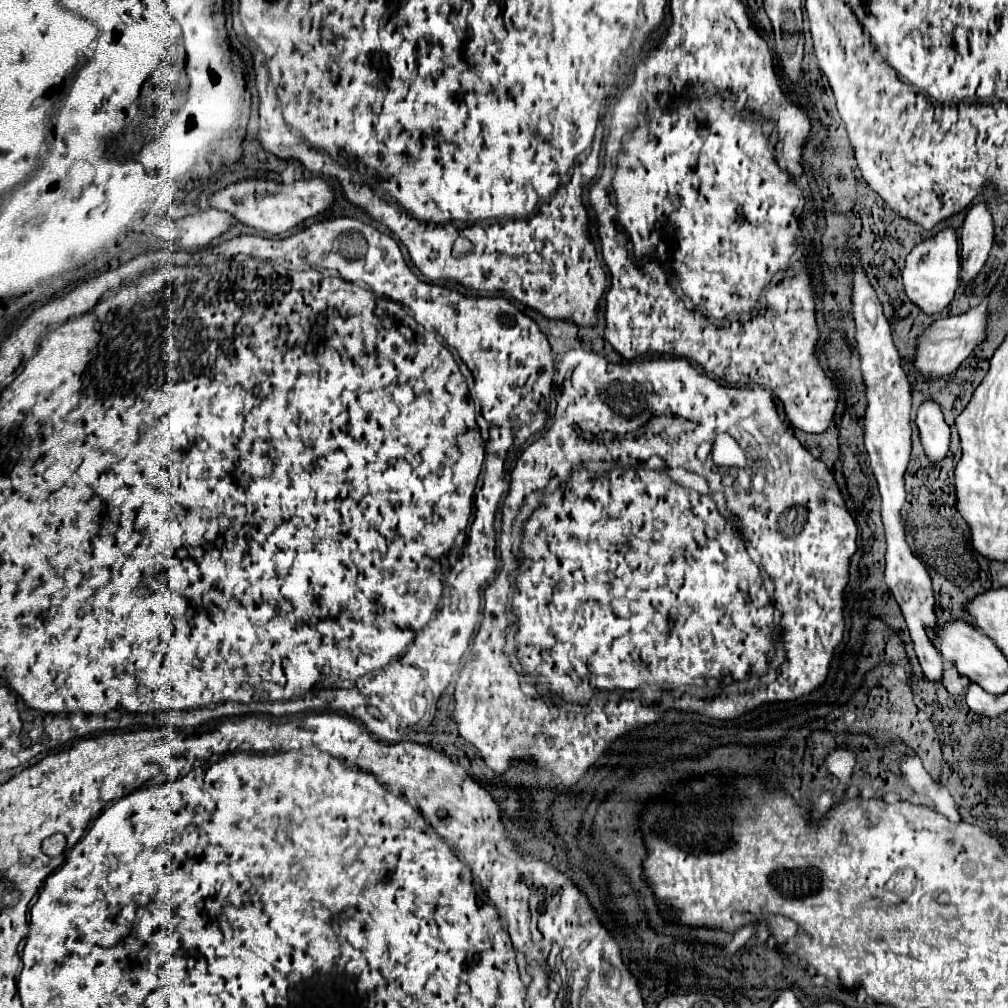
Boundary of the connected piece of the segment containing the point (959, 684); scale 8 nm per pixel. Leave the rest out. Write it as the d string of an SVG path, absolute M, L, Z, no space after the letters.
M946 662L944 664L944 674L942 674L942 684L944 688L952 694L952 696L960 696L966 692L966 686L970 684L970 680L962 674L958 674L958 670L954 668L954 664Z

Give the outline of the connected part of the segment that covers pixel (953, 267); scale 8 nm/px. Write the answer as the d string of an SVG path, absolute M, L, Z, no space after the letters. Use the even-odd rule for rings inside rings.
M946 228L938 232L934 238L920 242L914 246L914 250L906 258L906 268L902 272L904 278L904 290L908 298L928 316L940 314L954 298L954 292L958 288L958 270L960 270L960 258L958 258L958 238L952 228Z

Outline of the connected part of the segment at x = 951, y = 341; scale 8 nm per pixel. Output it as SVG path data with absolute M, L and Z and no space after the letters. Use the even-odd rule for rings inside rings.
M988 300L970 308L966 314L956 318L936 320L916 344L916 368L930 378L940 378L952 374L984 340L986 340L986 320L988 320Z

